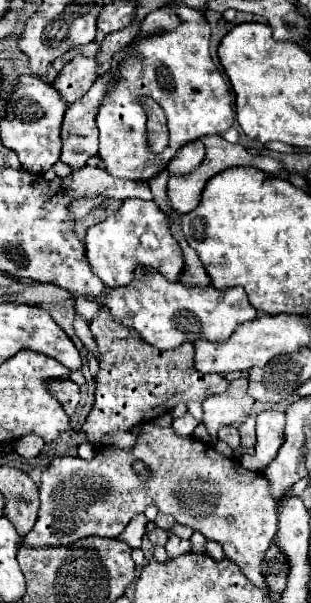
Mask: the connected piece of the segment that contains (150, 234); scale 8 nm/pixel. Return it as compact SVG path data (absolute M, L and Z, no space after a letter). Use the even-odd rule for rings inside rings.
M126 198L116 214L110 214L106 220L88 228L84 246L92 272L110 288L118 284L130 284L136 264L158 268L158 272L162 272L168 280L180 280L182 250L170 236L168 216L156 206L156 202Z

